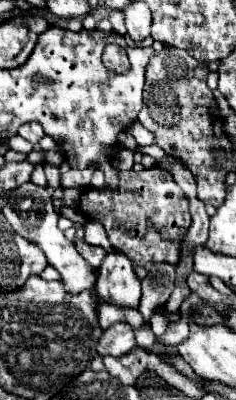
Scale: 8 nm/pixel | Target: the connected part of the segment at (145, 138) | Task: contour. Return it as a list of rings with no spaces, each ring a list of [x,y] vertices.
[[[138,120],[128,128],[128,132],[134,136],[134,140],[142,146],[148,146],[148,144],[154,144],[154,134],[150,134]]]

